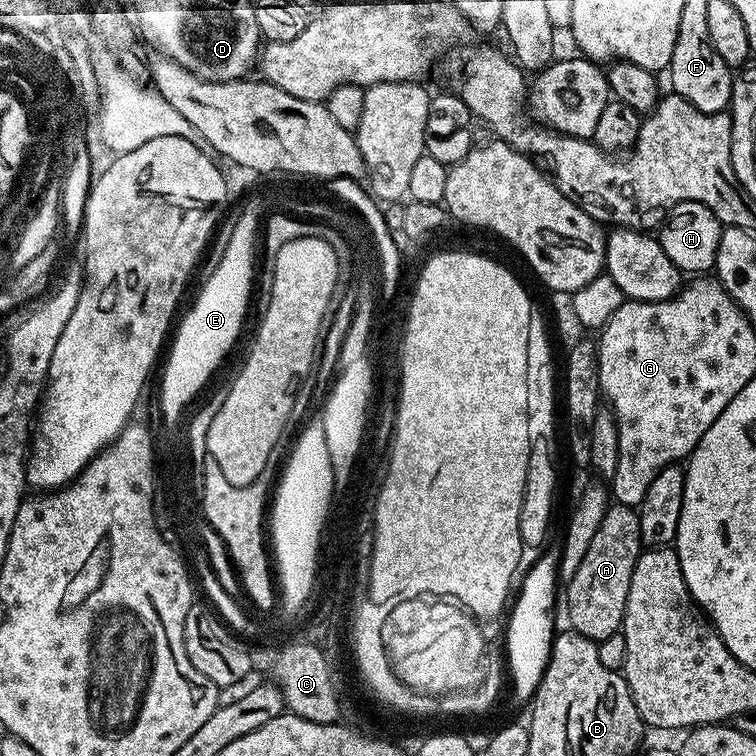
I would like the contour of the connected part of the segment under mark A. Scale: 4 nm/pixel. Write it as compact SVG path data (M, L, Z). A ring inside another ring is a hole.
M613 503L606 510L582 562L578 562L574 578L566 584L571 631L599 642L623 629L630 578L634 574L634 566L641 551L639 511L627 508L625 504Z

